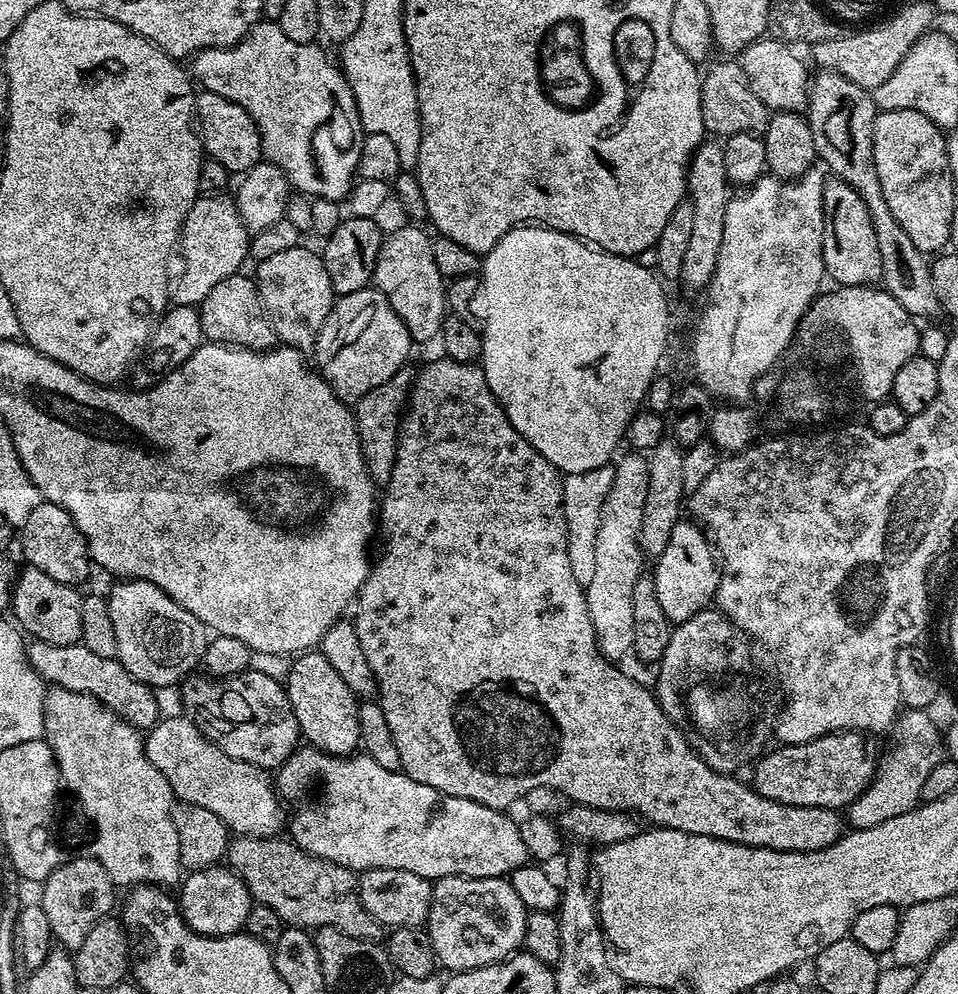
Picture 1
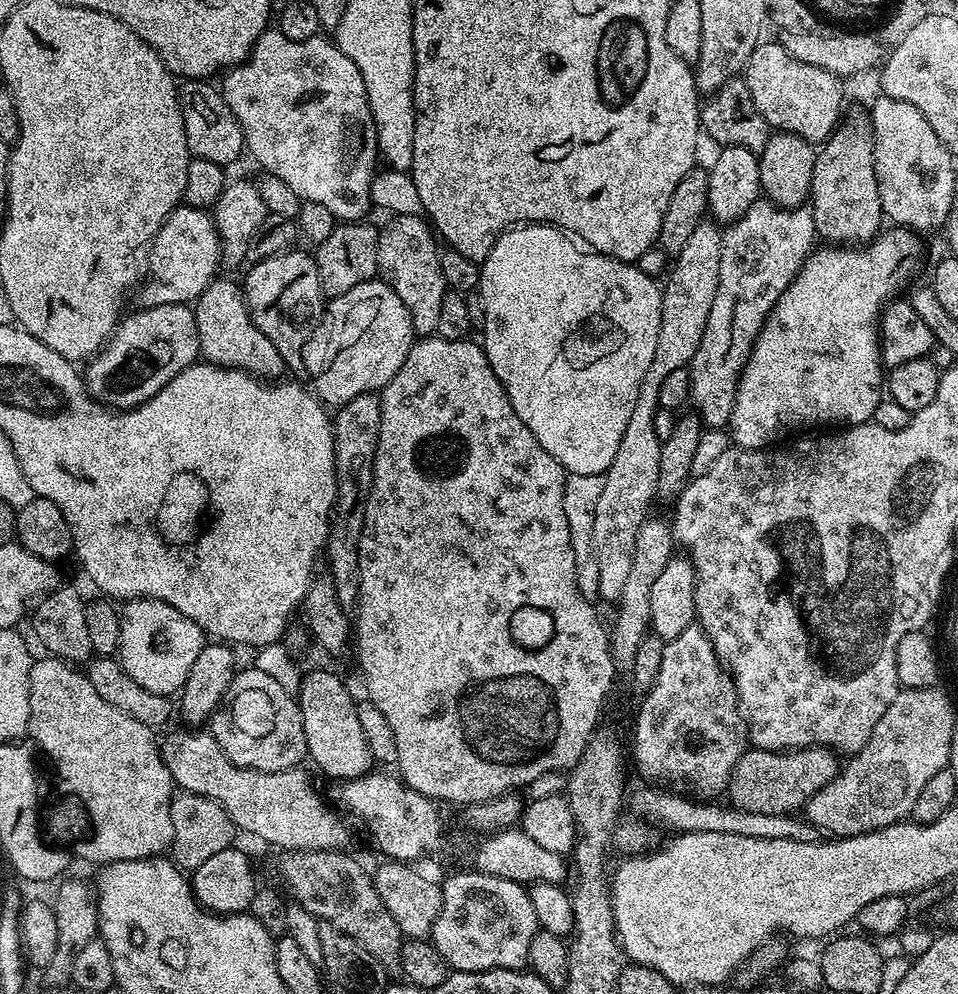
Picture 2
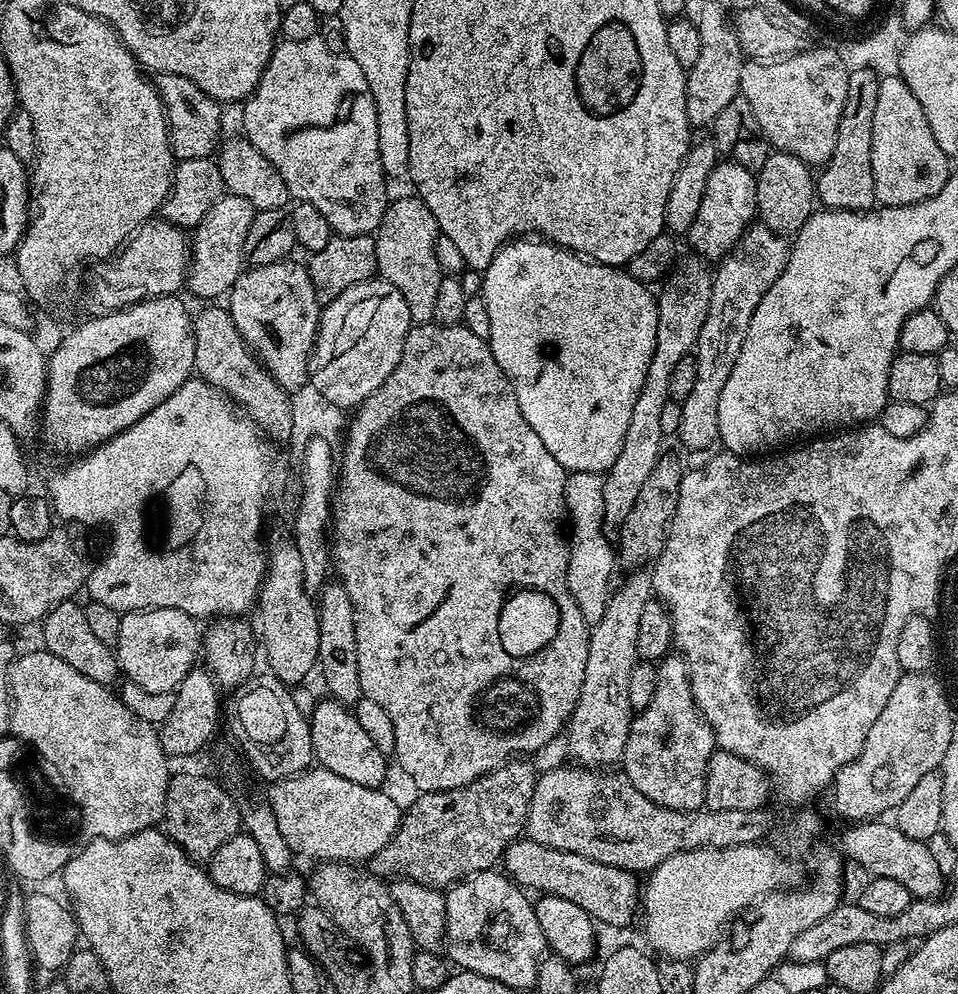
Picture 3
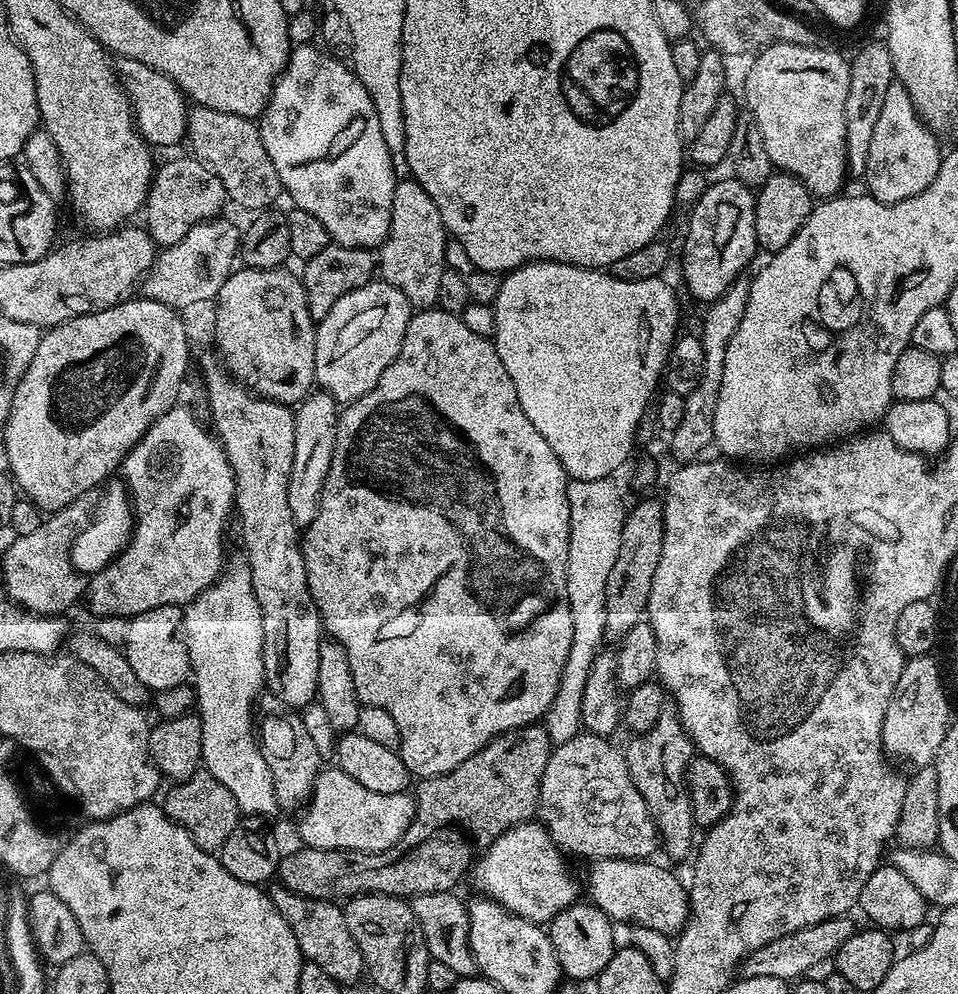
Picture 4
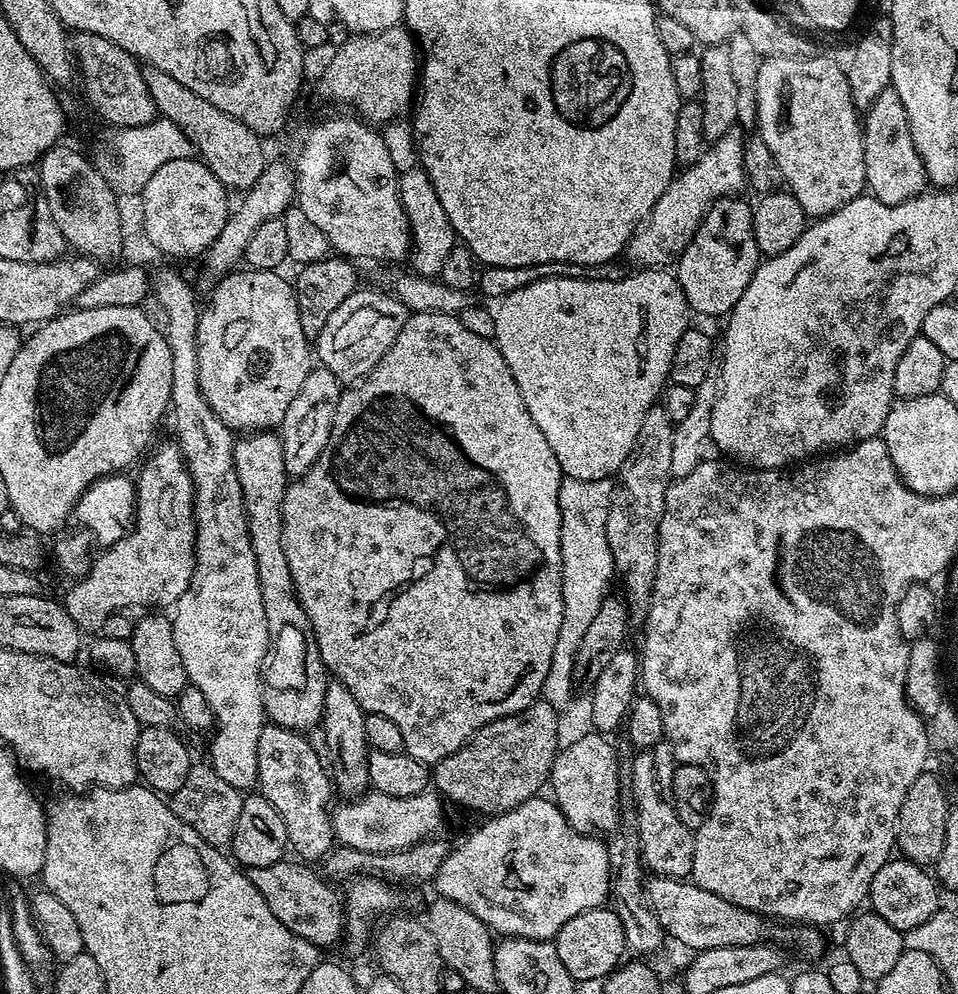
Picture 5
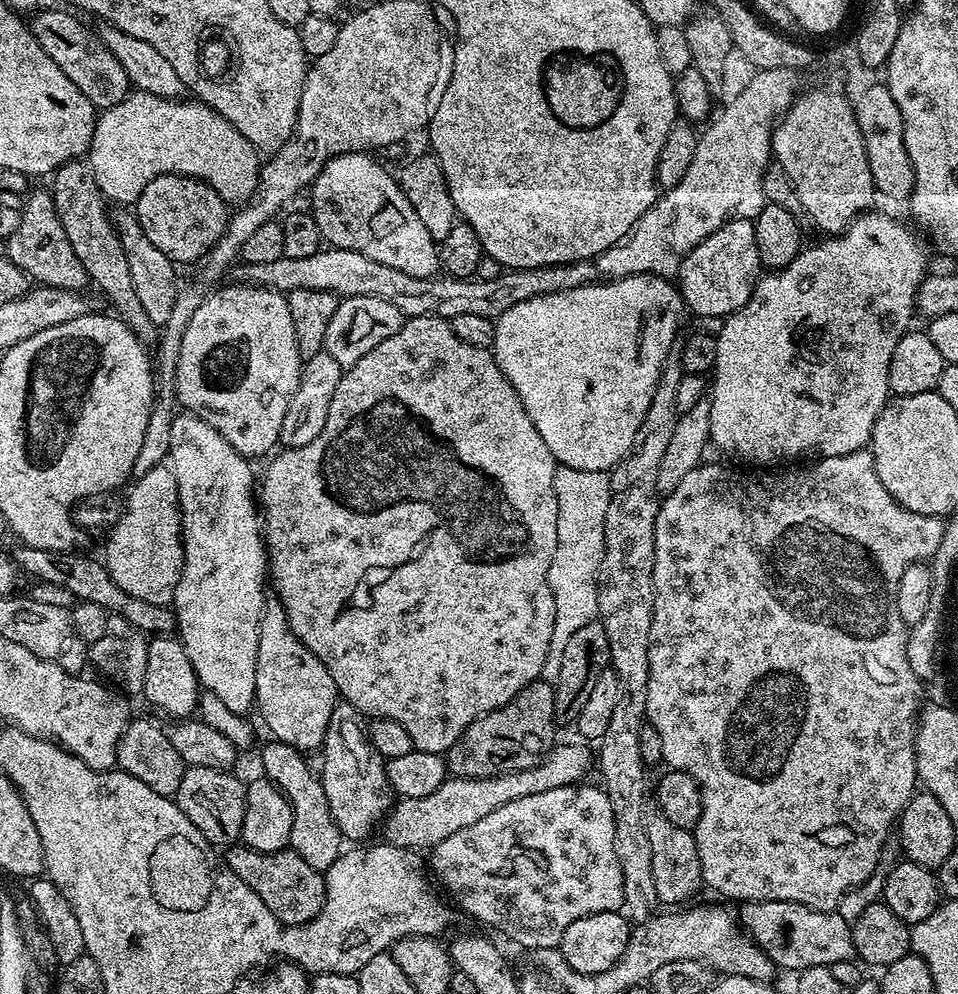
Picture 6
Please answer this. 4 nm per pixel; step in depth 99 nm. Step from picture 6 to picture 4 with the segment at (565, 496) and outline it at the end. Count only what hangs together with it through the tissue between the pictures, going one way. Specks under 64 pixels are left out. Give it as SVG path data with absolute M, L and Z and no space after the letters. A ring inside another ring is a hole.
M612 478L568 481L570 550L566 590L574 634L570 638L570 654L566 654L566 666L562 666L558 694L554 694L554 702L542 721L542 727L553 746L574 738L582 731L582 694L586 692L586 678L590 676L590 666L594 664L601 647L599 644L606 638L606 580L613 569L614 558L618 558L618 546L622 546L622 526L626 515L626 503L620 497L620 488L614 481Z

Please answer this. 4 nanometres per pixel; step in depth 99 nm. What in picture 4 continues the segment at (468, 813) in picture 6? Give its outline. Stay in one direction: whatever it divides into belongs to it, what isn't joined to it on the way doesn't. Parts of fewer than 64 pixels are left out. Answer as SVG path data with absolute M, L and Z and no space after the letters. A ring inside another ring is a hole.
M338 766L325 767L316 775L310 799L303 805L300 816L301 845L322 850L358 850L381 852L410 826L416 815L416 801L407 791L398 794L378 794L354 782Z

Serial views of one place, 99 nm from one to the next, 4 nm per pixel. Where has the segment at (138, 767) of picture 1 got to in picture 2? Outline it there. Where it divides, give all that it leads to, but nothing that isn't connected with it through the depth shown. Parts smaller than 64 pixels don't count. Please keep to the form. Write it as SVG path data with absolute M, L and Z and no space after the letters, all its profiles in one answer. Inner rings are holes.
M59 658L44 659L48 660L37 659L30 670L30 722L28 723L28 732L30 736L33 736L31 739L34 741L35 747L41 753L44 751L52 759L57 774L68 783L67 791L71 795L82 798L82 802L86 802L87 809L92 812L98 839L95 840L95 843L88 843L87 846L83 847L79 859L84 862L89 860L90 863L96 864L95 866L103 866L113 864L119 860L146 860L150 856L167 853L171 849L172 839L174 838L174 822L170 822L170 806L174 795L174 785L170 770L166 770L164 759L160 753L157 733L150 726L138 722L138 718L130 718L130 714L122 714L122 710L118 710L118 706L110 706L110 702L106 702L106 698L102 698L102 694L98 694L98 690L94 690L94 686L90 686L87 675L83 671L75 672L72 669L75 667L71 663Z

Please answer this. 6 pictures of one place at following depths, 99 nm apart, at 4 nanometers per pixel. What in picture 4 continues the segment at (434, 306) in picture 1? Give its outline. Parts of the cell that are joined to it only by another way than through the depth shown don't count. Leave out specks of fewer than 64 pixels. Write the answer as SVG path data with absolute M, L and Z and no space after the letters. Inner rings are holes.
M411 178L397 179L394 202L390 206L390 230L388 237L378 249L378 276L385 284L402 290L412 303L413 309L423 310L433 307L438 298L438 282L446 271L444 255L448 252L450 237L434 198L418 186Z

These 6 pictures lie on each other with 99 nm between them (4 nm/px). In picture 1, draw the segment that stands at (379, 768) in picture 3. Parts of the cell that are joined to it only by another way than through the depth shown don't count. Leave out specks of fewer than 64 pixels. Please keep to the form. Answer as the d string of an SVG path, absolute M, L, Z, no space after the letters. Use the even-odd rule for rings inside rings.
M320 650L301 652L291 661L286 691L300 727L300 735L311 747L321 748L332 756L351 756L360 748L360 704L350 686L342 682L341 675L330 666Z

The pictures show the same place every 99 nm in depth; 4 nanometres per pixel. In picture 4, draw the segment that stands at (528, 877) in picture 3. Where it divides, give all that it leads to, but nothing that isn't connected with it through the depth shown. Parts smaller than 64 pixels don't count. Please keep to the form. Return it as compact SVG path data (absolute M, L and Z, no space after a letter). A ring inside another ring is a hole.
M593 859L592 869L586 880L586 896L598 910L608 915L613 922L633 920L633 925L650 930L658 930L671 937L684 931L690 917L690 892L684 884L668 868L660 864L651 864L651 859L609 860Z

